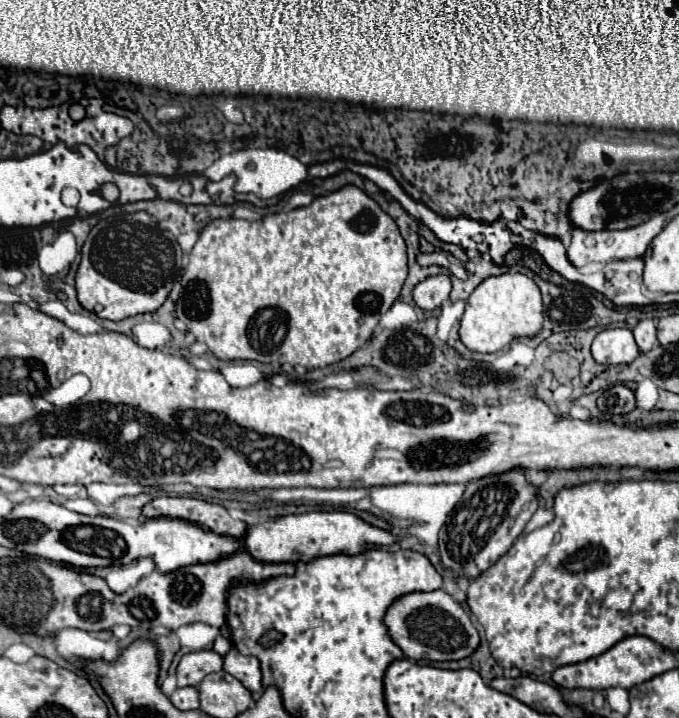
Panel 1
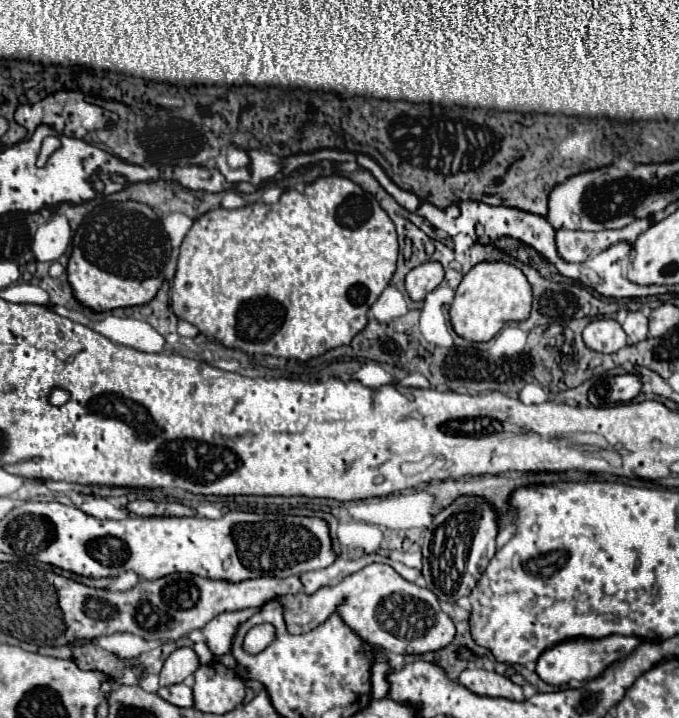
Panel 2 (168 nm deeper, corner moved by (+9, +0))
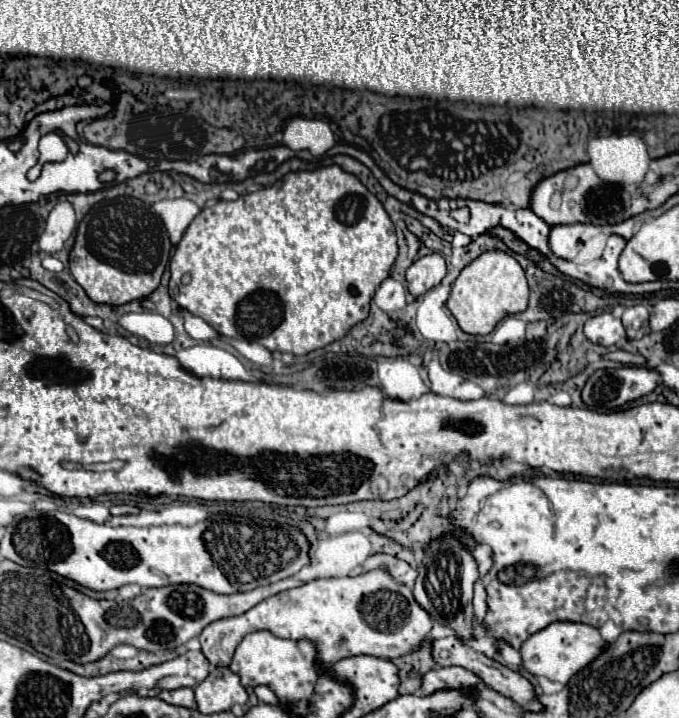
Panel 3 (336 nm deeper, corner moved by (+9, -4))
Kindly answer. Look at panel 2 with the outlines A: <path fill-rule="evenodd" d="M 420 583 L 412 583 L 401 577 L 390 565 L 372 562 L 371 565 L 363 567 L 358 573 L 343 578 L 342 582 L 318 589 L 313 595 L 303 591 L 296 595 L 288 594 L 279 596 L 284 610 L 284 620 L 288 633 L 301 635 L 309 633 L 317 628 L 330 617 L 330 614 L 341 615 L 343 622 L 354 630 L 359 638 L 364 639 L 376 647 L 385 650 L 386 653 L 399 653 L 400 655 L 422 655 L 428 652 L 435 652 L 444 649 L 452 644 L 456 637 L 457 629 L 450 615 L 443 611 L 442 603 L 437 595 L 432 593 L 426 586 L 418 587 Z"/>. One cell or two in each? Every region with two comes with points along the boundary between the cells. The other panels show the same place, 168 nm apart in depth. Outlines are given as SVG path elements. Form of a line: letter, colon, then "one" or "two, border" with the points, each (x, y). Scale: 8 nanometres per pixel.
A: one

